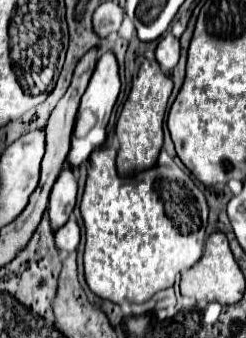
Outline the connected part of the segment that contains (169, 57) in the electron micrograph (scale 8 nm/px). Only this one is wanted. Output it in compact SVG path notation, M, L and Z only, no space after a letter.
M165 32L165 34L159 38L157 50L155 50L157 62L159 62L159 66L161 66L161 70L163 70L165 74L167 74L171 68L177 66L177 62L179 62L179 52L181 52L179 40L177 40L171 32Z

